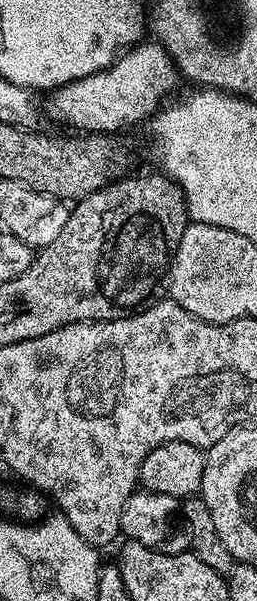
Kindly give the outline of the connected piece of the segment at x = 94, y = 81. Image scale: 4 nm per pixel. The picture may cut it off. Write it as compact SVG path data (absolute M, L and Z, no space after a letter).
M145 41L126 50L105 70L56 88L50 94L53 96L49 99L49 115L78 127L81 133L117 133L120 127L144 124L152 119L166 102L164 99L176 89L177 79L177 64L168 51L156 41Z

